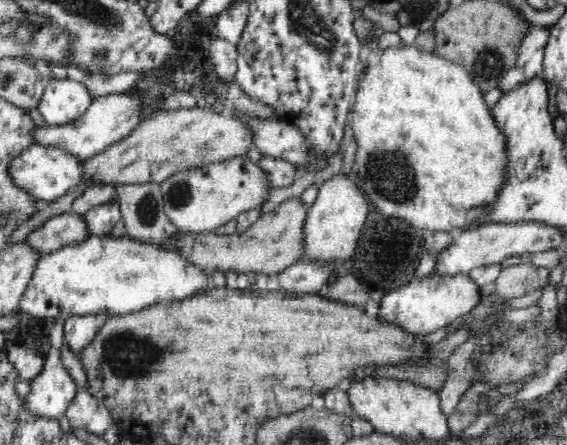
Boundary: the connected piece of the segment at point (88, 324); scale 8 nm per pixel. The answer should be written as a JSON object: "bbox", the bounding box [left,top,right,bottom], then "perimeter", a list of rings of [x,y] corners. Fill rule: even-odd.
{"bbox":[62,312,110,353],"perimeter":[[[107,312],[87,313],[85,316],[69,316],[64,320],[62,333],[64,342],[74,353],[87,345],[97,336],[101,326],[110,315]]]}

